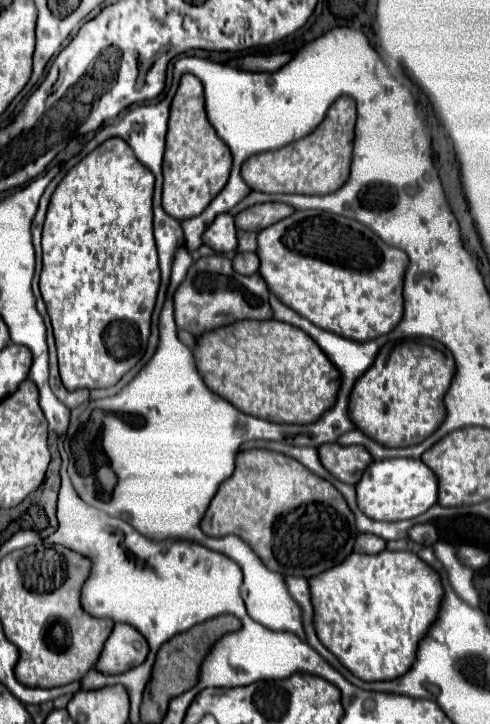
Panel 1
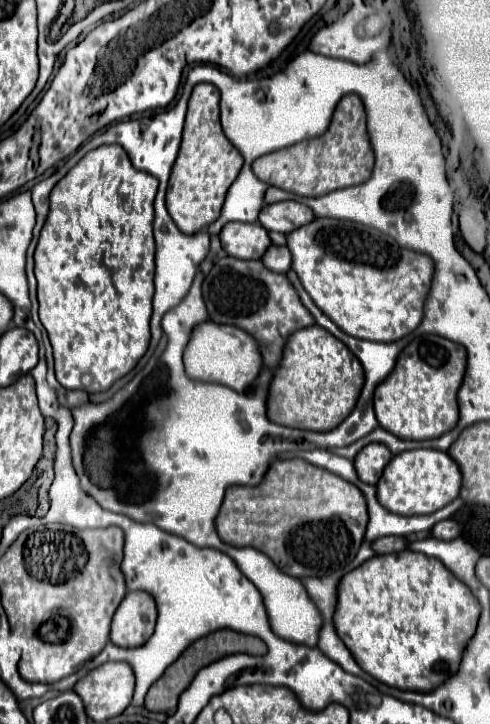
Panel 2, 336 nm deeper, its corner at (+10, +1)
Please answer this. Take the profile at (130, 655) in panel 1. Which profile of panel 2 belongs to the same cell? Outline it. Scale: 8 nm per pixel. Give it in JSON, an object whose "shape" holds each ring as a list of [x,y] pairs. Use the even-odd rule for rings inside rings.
{"shape":[[[128,591],[116,609],[110,639],[120,647],[138,647],[148,641],[156,625],[156,601],[146,591]]]}

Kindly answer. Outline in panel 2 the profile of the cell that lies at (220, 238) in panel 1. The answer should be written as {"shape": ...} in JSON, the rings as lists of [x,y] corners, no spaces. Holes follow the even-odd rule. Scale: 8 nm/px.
{"shape":[[[228,223],[220,233],[220,241],[226,253],[238,259],[260,259],[272,245],[260,223]]]}

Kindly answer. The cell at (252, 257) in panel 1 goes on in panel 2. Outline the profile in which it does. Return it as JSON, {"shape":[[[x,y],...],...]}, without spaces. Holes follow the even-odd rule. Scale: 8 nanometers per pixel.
{"shape":[[[272,245],[264,257],[262,257],[264,265],[276,273],[288,273],[290,267],[292,267],[292,253],[288,247],[278,247],[278,245]]]}

